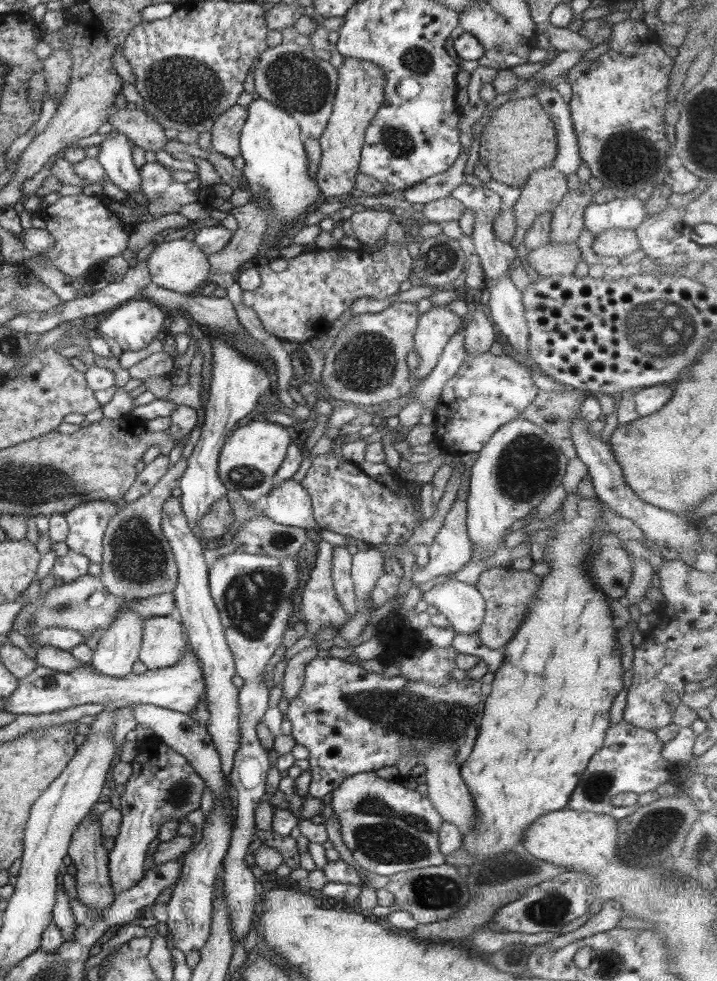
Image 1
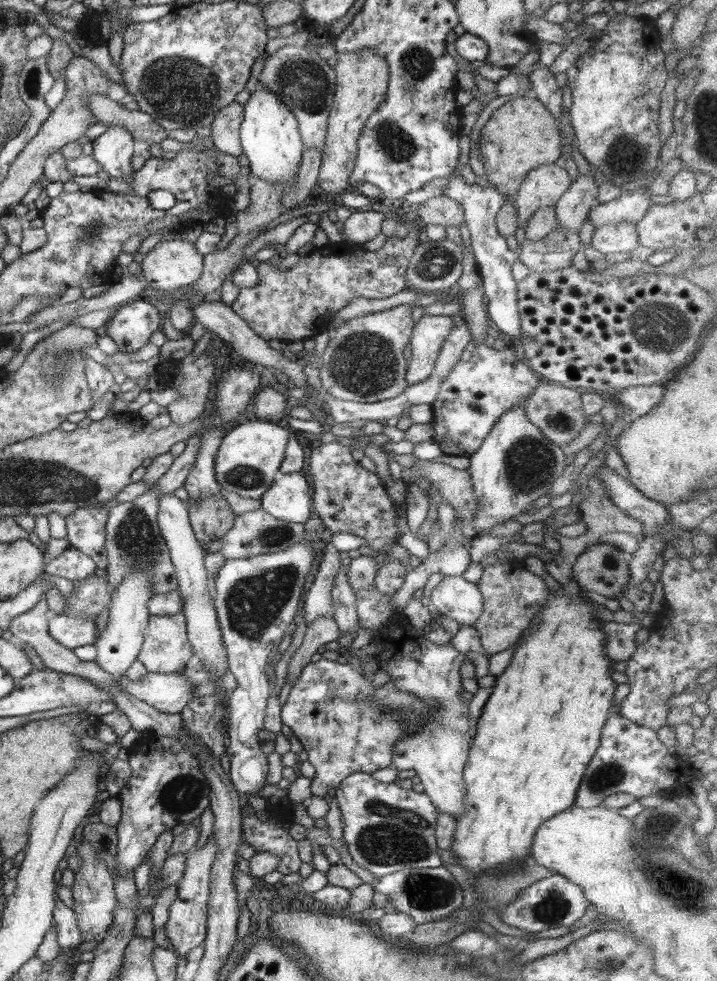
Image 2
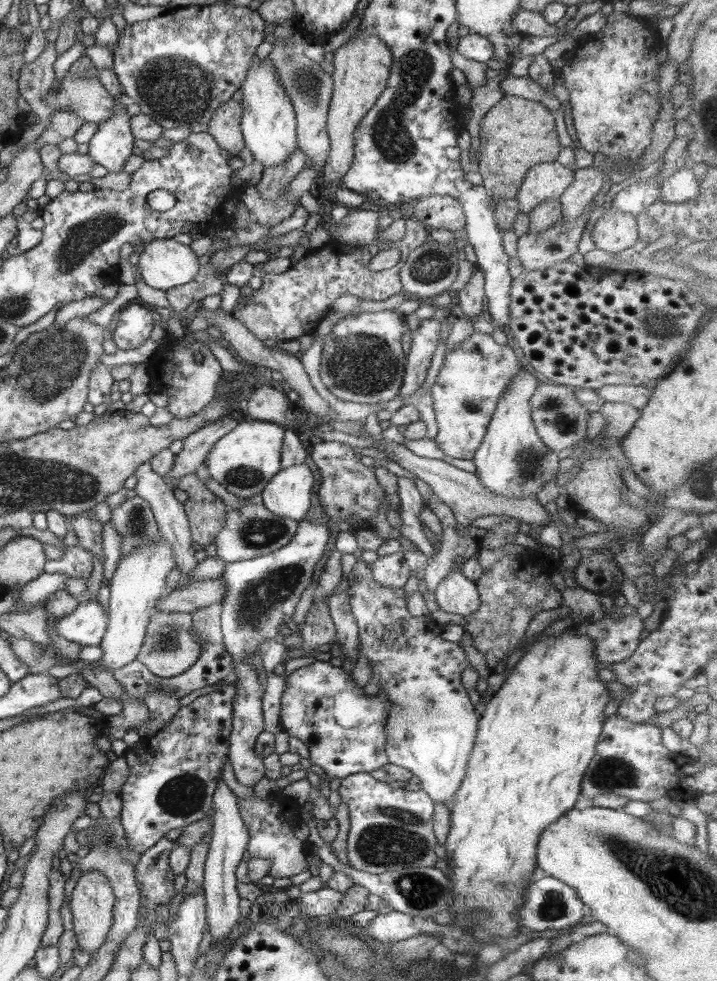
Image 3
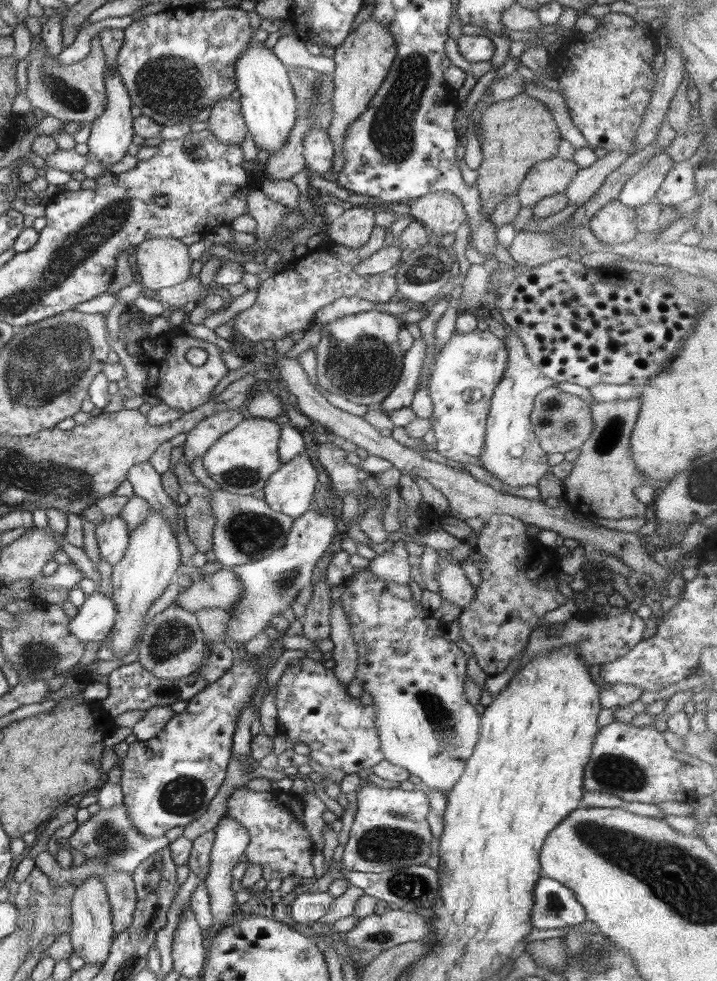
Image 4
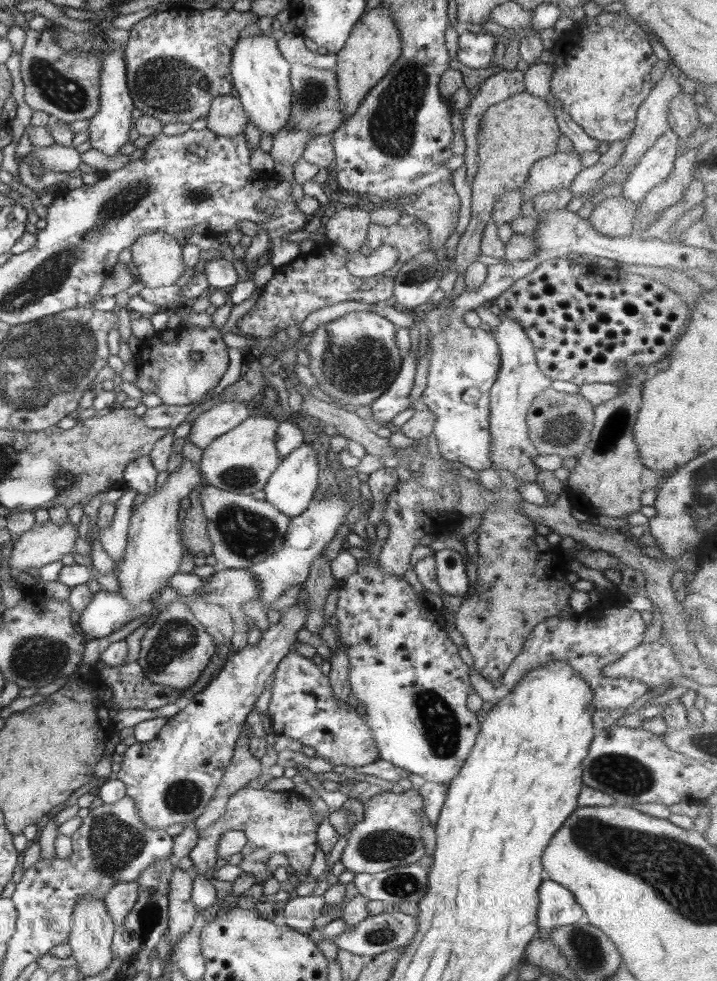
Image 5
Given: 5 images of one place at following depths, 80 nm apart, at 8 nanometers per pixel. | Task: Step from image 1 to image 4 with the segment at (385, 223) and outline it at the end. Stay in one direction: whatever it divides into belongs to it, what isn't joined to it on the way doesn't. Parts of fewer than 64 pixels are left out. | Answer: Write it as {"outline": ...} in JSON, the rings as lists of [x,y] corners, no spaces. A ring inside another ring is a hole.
{"outline":[[[345,206],[345,211],[335,220],[329,220],[326,226],[330,240],[336,245],[356,249],[367,244],[375,228],[375,211],[359,206]]]}

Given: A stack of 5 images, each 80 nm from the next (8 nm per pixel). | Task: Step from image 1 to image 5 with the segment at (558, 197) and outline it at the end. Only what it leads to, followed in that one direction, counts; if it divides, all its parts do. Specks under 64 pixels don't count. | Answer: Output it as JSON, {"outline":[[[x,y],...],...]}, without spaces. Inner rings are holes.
{"outline":[[[578,151],[557,152],[537,160],[531,166],[528,178],[520,189],[525,200],[530,200],[540,192],[569,188],[582,169]]]}

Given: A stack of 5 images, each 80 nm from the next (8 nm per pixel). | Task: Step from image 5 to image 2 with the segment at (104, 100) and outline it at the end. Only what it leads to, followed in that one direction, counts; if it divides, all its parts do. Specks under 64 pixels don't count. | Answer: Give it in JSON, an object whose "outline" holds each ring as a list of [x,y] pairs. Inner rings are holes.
{"outline":[[[108,126],[108,129],[93,143],[94,160],[97,160],[103,170],[112,178],[125,178],[133,182],[132,155],[134,154],[134,139],[128,130],[119,126]]]}

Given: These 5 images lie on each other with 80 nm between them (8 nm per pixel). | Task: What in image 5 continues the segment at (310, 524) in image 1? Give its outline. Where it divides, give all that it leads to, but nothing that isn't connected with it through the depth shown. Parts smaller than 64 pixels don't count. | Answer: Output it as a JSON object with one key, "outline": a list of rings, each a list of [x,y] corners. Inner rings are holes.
{"outline":[[[304,442],[302,446],[291,451],[282,459],[280,466],[270,475],[263,488],[264,500],[291,518],[302,515],[313,502],[314,492],[318,488],[318,470],[320,470],[317,448],[317,444]]]}

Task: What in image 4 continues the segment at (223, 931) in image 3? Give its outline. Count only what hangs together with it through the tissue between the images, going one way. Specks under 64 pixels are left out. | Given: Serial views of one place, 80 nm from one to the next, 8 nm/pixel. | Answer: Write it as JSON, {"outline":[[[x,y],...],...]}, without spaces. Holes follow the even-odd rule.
{"outline":[[[226,812],[220,817],[218,824],[215,826],[215,833],[216,836],[212,852],[210,853],[209,869],[202,879],[208,889],[213,922],[228,924],[232,920],[232,916],[234,916],[237,905],[236,898],[234,897],[235,892],[232,891],[231,887],[232,882],[234,882],[232,871],[240,863],[240,857],[245,853],[250,838],[248,829]]]}

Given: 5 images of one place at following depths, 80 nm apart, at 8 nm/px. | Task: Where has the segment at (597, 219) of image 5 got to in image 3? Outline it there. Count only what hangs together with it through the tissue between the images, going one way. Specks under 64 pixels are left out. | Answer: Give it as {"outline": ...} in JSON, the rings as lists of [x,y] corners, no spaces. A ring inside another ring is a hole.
{"outline":[[[611,207],[598,219],[590,234],[600,250],[610,253],[625,251],[638,242],[637,218]]]}

